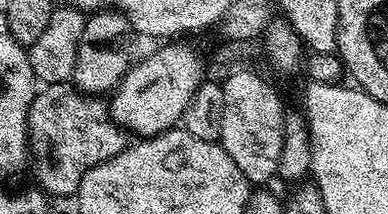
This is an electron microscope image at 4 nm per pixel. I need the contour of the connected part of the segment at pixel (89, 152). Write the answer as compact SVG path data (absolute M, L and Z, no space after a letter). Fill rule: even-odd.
M71 82L49 83L37 90L28 110L28 141L31 154L34 156L35 182L41 191L52 197L55 195L75 196L78 185L89 167L117 155L130 143L125 129L112 119L109 104L95 94L77 90Z

